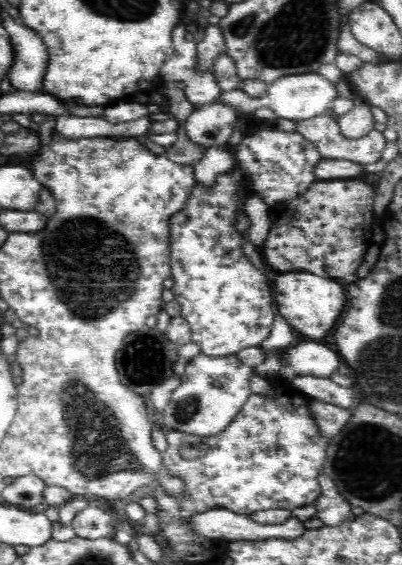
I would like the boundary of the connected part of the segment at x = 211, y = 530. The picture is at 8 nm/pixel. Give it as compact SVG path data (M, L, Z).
M216 508L191 517L189 526L197 534L212 540L226 539L232 543L235 541L254 543L269 539L297 540L306 530L304 522L298 518L287 518L283 524L264 525L225 508Z

